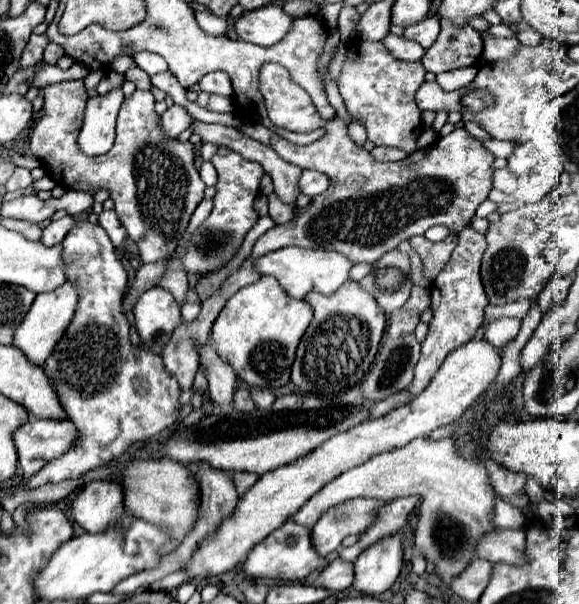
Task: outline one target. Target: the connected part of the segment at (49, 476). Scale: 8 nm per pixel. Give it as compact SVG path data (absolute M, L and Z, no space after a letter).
M78 220L62 244L64 244L66 276L70 282L76 282L76 286L80 286L80 302L72 324L68 326L66 334L58 342L54 354L46 360L44 368L52 378L52 384L56 386L56 392L62 400L62 406L68 418L76 424L80 440L74 446L74 450L68 450L64 456L48 462L40 472L36 472L28 480L28 488L38 488L44 484L62 482L68 478L78 478L88 470L110 464L112 460L118 460L128 450L128 446L160 434L178 418L180 386L176 386L174 378L168 378L168 374L164 374L160 356L148 354L138 346L130 344L130 336L128 336L130 324L122 312L122 296L126 294L126 288L128 288L128 274L120 264L120 260L116 258L116 252L108 234L102 230L100 224Z

